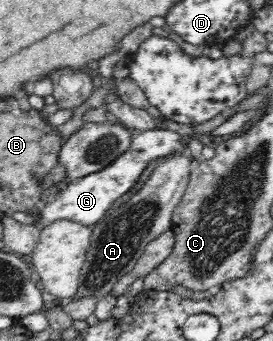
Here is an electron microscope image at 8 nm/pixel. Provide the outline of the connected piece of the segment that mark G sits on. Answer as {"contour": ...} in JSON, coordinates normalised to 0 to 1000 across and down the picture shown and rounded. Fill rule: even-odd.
{"contour":[[[560,378],[505,387],[484,402],[473,440],[451,446],[429,469],[414,469],[407,481],[396,481],[363,504],[333,507],[253,537],[209,563],[161,607],[147,604],[147,657],[165,666],[209,654],[216,645],[253,645],[326,663],[326,657],[363,651],[429,589],[429,581],[465,569],[502,540],[509,516],[524,510],[524,499],[538,493],[546,475],[582,463],[612,463],[634,446],[667,446],[685,416],[692,416],[692,399],[667,399],[626,381]]]}

